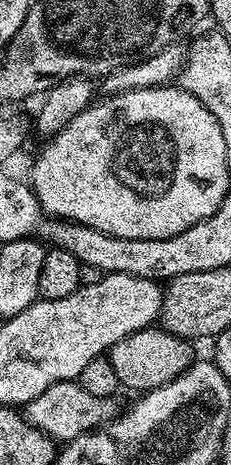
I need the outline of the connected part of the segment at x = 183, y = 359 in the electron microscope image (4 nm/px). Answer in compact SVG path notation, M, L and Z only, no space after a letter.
M151 325L116 341L116 345L110 347L108 358L123 388L131 387L138 391L134 393L145 393L176 381L176 377L183 375L195 363L196 355L190 347L193 346L187 340L162 330L161 326Z

